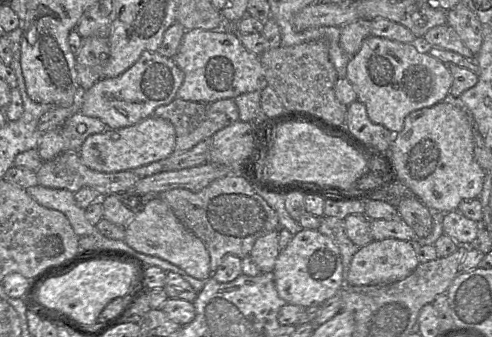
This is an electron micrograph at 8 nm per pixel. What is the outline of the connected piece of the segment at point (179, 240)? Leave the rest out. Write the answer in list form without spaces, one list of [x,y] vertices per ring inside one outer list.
[[[159,197],[150,198],[126,225],[125,231],[124,241],[135,251],[168,261],[193,278],[200,280],[210,278],[210,257],[202,240],[189,231],[169,205]]]

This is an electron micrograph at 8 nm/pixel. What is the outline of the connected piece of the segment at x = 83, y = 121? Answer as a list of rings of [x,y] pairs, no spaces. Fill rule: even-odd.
[[[76,112],[60,128],[65,151],[78,153],[89,135],[104,132],[106,129],[106,124],[100,119]]]

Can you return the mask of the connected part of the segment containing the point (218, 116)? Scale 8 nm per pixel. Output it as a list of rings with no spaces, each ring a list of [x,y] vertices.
[[[175,98],[171,103],[159,106],[153,116],[168,120],[175,129],[175,147],[173,153],[182,153],[193,148],[200,141],[210,139],[217,131],[239,121],[239,111],[234,99],[221,99],[209,103],[184,101]]]

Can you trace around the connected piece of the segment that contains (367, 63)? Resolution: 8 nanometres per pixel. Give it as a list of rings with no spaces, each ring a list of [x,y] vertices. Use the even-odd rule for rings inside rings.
[[[369,35],[357,54],[349,59],[346,77],[358,101],[365,105],[369,119],[393,133],[403,129],[404,120],[411,112],[449,99],[452,85],[446,64],[429,55],[424,49],[424,39],[416,37],[411,43],[402,43]]]

